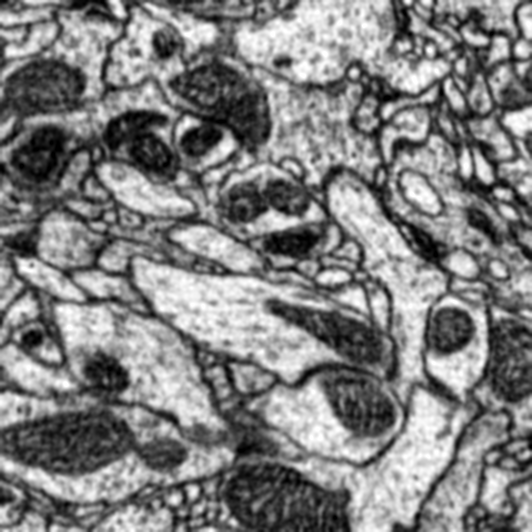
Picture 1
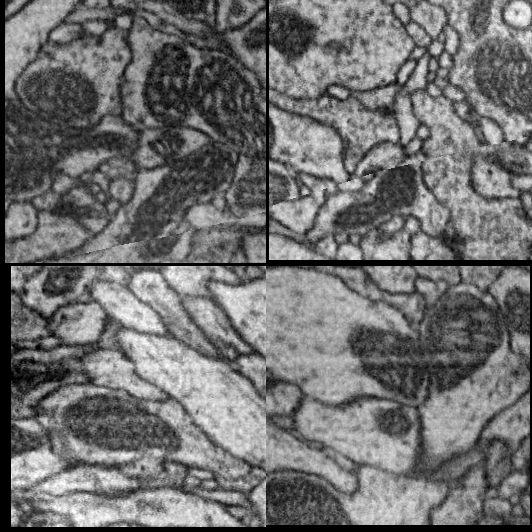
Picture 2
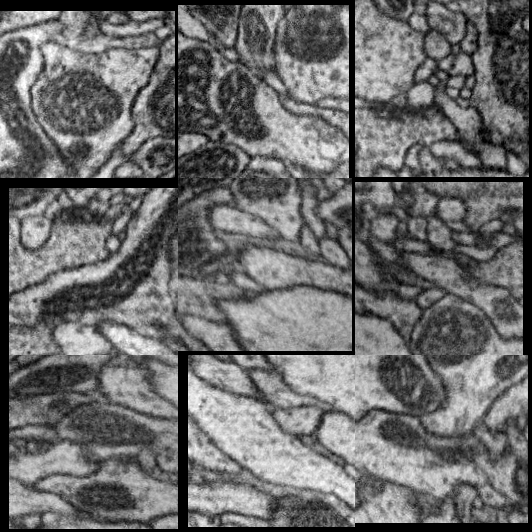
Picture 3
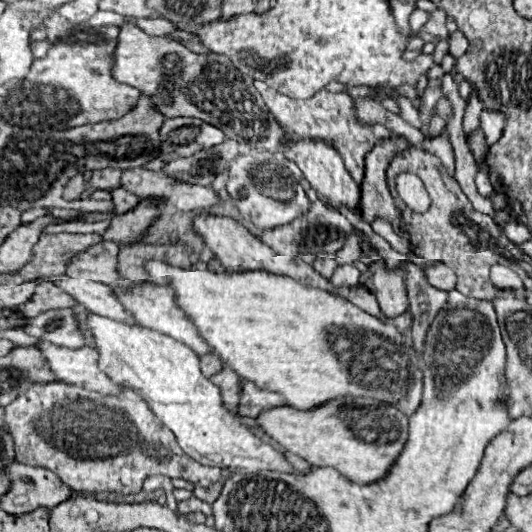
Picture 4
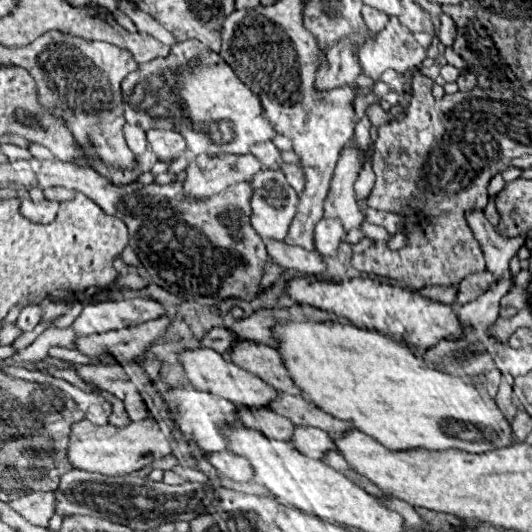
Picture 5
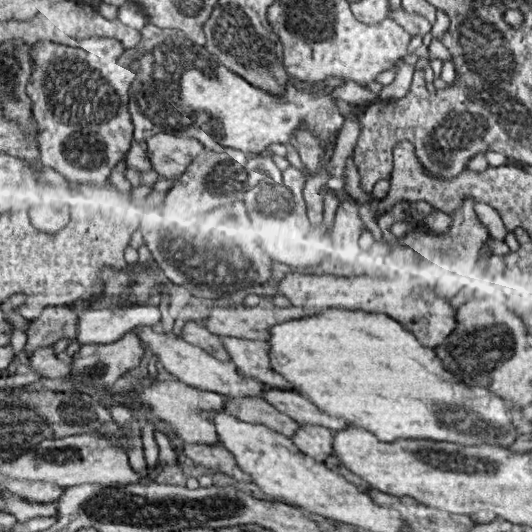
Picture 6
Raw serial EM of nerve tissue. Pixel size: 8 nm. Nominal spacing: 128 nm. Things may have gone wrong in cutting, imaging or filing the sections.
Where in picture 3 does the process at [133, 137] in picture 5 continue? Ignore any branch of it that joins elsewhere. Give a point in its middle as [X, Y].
[125, 171]

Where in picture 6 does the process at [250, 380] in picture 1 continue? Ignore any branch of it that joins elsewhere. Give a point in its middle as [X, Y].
[317, 441]

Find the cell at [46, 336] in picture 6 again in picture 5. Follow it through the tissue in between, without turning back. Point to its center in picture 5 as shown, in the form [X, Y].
[30, 317]

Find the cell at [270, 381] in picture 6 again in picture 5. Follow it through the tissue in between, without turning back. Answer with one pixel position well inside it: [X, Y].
[262, 361]

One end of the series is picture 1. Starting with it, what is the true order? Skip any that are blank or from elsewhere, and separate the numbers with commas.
1, 4, 2, 3, 6, 5

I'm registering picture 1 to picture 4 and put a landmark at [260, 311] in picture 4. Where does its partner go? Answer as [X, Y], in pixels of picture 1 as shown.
[250, 304]

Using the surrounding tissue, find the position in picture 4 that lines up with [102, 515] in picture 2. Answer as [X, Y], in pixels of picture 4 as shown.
[88, 523]

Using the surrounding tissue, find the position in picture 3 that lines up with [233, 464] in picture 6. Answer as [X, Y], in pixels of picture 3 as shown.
[232, 454]

